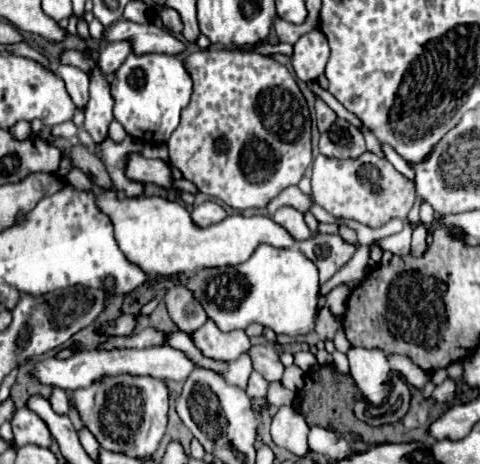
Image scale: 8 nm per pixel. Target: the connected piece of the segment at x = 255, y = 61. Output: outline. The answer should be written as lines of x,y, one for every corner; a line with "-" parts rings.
243,50
193,52
185,60
193,78
193,96
181,112
181,124
171,134
169,162
203,194
223,200
235,210
265,208
281,190
299,184
311,154
311,118
307,102
289,70
271,56

